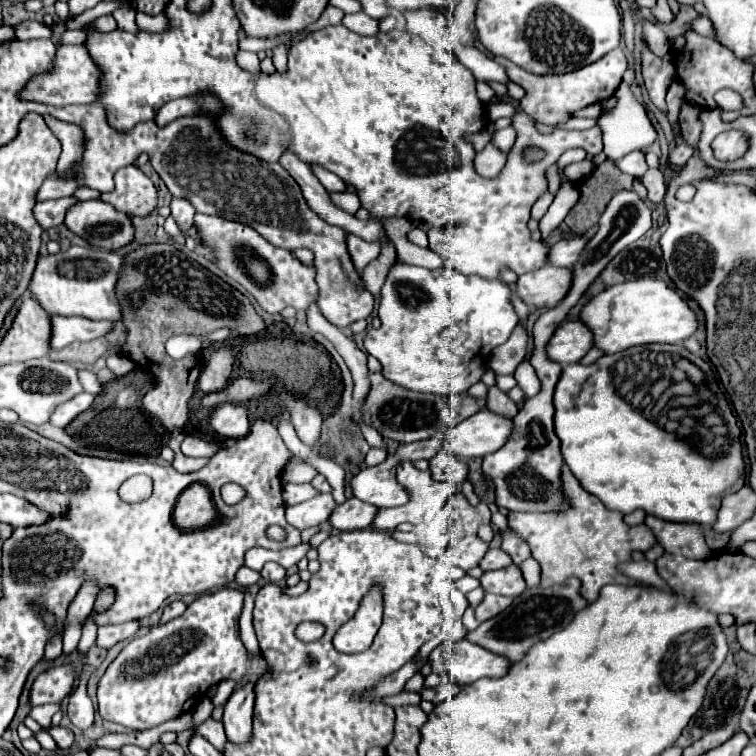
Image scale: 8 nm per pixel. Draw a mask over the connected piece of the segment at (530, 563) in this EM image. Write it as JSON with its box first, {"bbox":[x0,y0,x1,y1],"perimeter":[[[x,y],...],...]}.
{"bbox":[521,558,541,588],"perimeter":[[[529,558],[521,564],[521,570],[523,570],[523,576],[525,576],[525,582],[527,582],[527,588],[533,588],[533,586],[539,586],[539,574],[541,574],[541,568],[539,564]]]}

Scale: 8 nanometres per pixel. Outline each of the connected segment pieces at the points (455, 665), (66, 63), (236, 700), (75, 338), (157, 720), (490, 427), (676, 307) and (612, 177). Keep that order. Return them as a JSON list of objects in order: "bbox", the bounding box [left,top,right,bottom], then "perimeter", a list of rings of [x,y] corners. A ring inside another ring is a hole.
[{"bbox":[429,640,511,686],"perimeter":[[[469,640],[439,644],[431,652],[429,662],[433,666],[433,672],[437,674],[441,674],[443,670],[449,670],[453,680],[461,686],[471,684],[485,676],[489,678],[505,676],[511,666],[507,658],[501,658]]]},{"bbox":[21,46,101,106],"perimeter":[[[59,46],[55,56],[55,68],[47,76],[35,76],[27,88],[21,92],[23,100],[33,100],[51,106],[67,106],[67,104],[89,104],[95,102],[101,94],[101,72],[99,66],[91,60],[91,54],[85,46]]]},{"bbox":[223,682,253,744],"perimeter":[[[249,682],[245,688],[233,692],[233,696],[225,704],[223,714],[223,726],[227,740],[233,744],[247,744],[251,740],[251,718],[253,718],[253,682]]]},{"bbox":[51,316,115,350],"perimeter":[[[53,316],[53,336],[51,348],[59,350],[71,342],[87,342],[109,334],[115,324],[113,322],[95,322],[83,316]]]},{"bbox":[99,588,267,730],"perimeter":[[[221,588],[217,592],[201,594],[193,604],[187,606],[187,610],[179,618],[163,626],[151,628],[151,632],[143,638],[131,640],[131,644],[121,650],[121,654],[111,662],[111,666],[99,680],[99,714],[105,720],[117,722],[129,730],[149,730],[171,718],[177,718],[179,714],[183,714],[183,710],[189,712],[205,698],[205,692],[221,680],[231,678],[239,682],[243,676],[257,678],[265,674],[267,664],[263,656],[249,658],[239,636],[239,616],[243,610],[243,598],[245,592],[237,588]]]},{"bbox":[435,410,513,458],"perimeter":[[[481,410],[457,424],[453,430],[435,432],[435,436],[449,440],[445,452],[453,452],[455,456],[465,458],[477,458],[501,448],[511,436],[511,432],[513,418],[491,410]]]},{"bbox":[579,278,699,354],"perimeter":[[[639,278],[607,288],[581,310],[579,320],[593,330],[595,346],[605,354],[615,354],[637,344],[681,344],[699,326],[687,294],[657,278]]]},{"bbox":[565,160,635,236],"perimeter":[[[605,160],[579,186],[581,198],[565,218],[565,224],[569,226],[569,230],[573,230],[579,236],[587,234],[599,222],[609,200],[619,190],[631,190],[633,180],[635,180],[633,176],[619,172],[611,160]]]}]

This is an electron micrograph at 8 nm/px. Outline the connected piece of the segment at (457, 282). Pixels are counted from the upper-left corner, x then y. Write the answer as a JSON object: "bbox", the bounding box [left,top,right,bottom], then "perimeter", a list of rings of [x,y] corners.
{"bbox":[365,262,519,396],"perimeter":[[[397,262],[389,270],[387,280],[381,288],[381,326],[367,330],[365,348],[371,356],[375,356],[381,362],[381,374],[399,386],[439,396],[467,392],[471,384],[481,380],[485,364],[481,354],[489,354],[495,346],[503,344],[511,336],[513,328],[519,324],[509,296],[511,288],[499,280],[465,276],[453,270],[451,266],[445,266],[443,270],[427,270],[421,266]]]}

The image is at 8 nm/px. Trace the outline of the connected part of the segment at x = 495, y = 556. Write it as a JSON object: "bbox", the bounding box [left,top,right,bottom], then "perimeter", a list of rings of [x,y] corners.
{"bbox":[479,548,513,570],"perimeter":[[[489,548],[489,552],[479,562],[479,566],[483,570],[497,570],[497,568],[505,568],[509,564],[513,564],[513,562],[511,562],[511,558],[501,548]]]}

